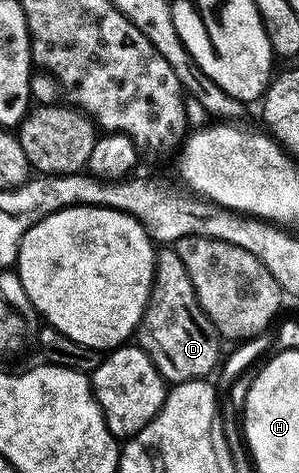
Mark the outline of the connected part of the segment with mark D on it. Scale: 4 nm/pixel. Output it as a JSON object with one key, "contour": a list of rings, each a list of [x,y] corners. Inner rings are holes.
{"contour":[[[164,247],[156,254],[156,274],[148,306],[140,320],[138,344],[146,351],[146,355],[150,355],[154,367],[158,367],[168,383],[207,378],[215,374],[221,364],[222,338],[198,303],[194,283],[190,283],[190,275],[186,271],[186,263],[182,263],[175,248]]]}

